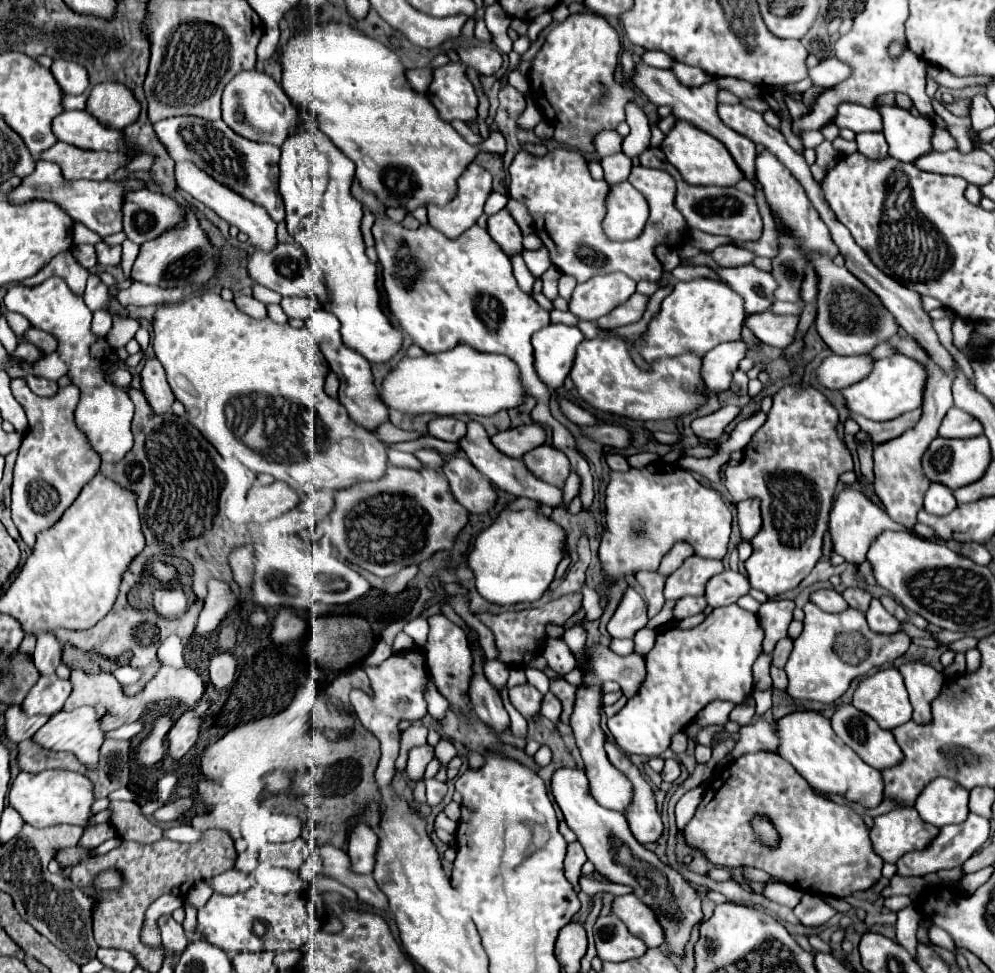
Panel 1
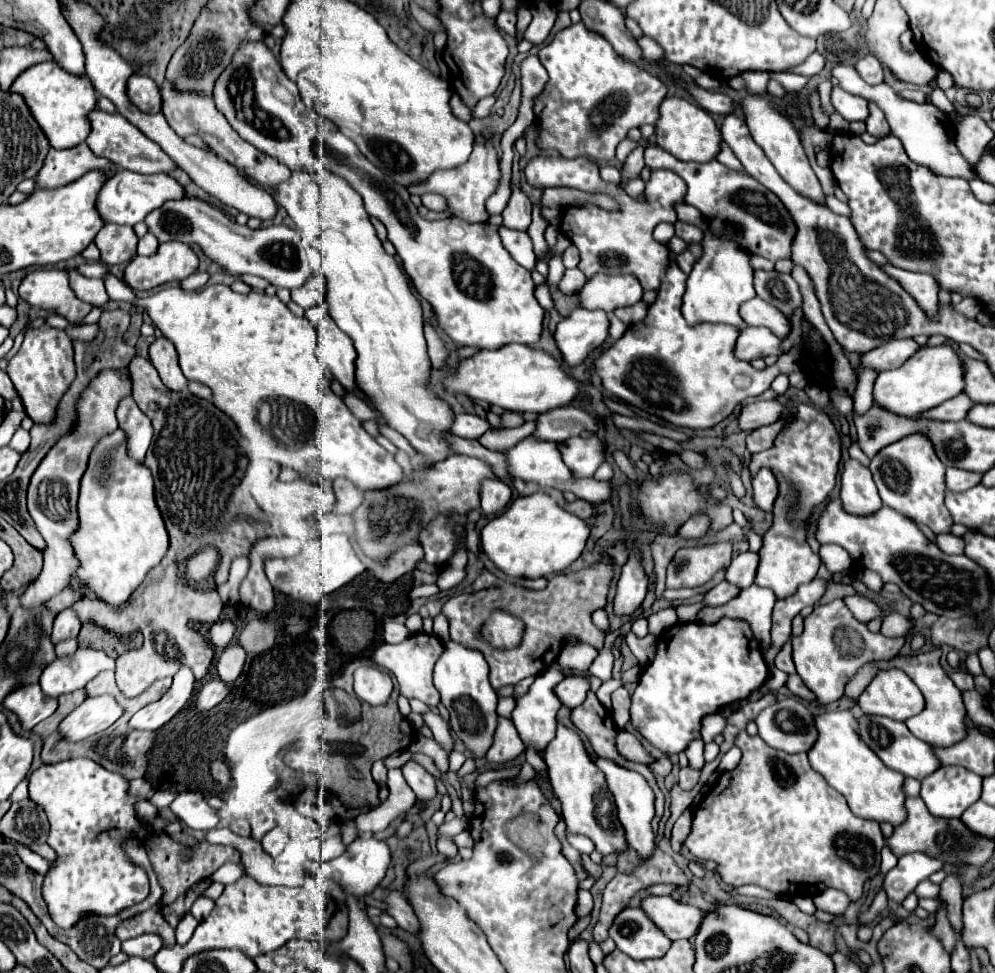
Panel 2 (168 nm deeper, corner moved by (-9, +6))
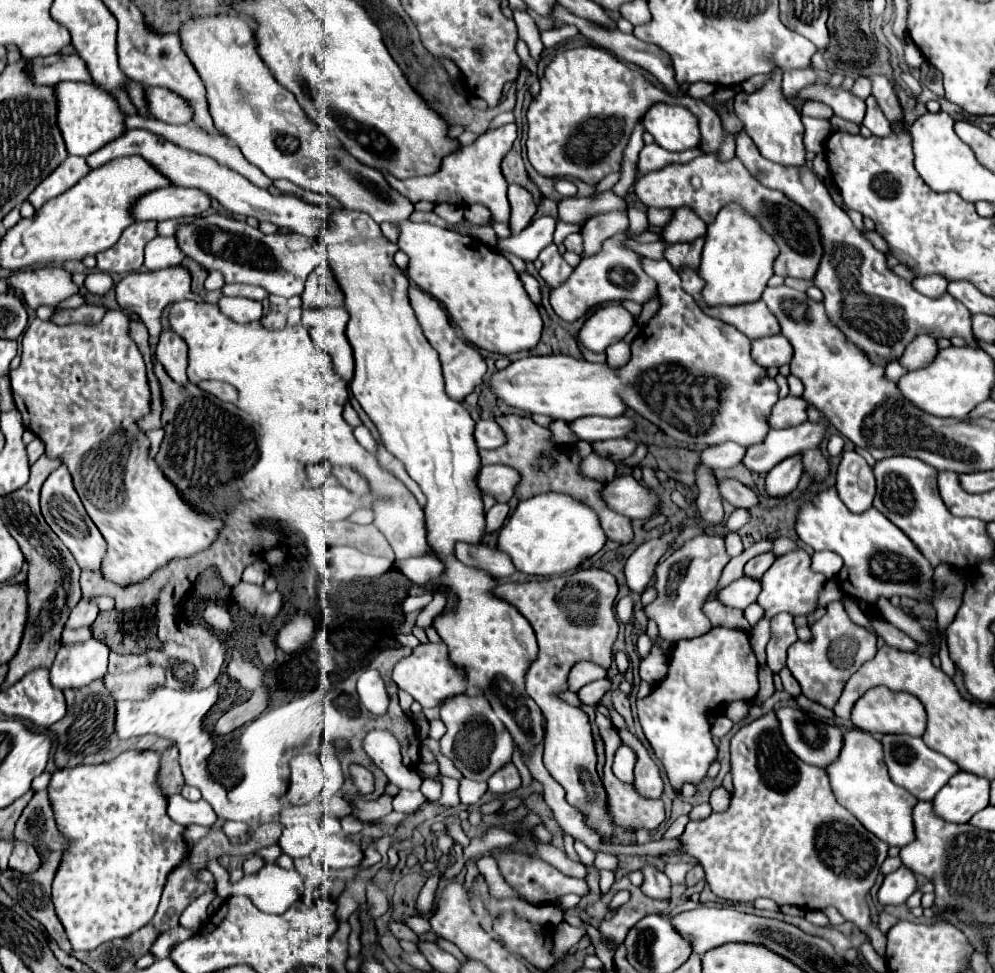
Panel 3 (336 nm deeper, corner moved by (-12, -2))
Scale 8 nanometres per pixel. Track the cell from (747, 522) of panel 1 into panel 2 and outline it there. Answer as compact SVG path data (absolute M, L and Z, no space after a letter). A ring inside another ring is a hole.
M760 468L758 474L754 476L754 502L760 510L772 512L774 500L778 496L778 482L776 476L770 468Z

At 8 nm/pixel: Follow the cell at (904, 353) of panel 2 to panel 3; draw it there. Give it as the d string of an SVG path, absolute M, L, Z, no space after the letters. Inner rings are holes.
M917 336L903 352L903 356L897 360L905 370L919 370L925 368L937 354L935 338L931 336Z

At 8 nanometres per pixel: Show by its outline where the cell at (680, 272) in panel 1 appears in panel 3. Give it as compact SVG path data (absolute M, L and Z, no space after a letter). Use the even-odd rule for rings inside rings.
M703 238L685 244L671 244L671 248L667 248L665 252L665 260L669 260L669 264L677 270L683 268L697 270L701 262L701 248L703 248Z

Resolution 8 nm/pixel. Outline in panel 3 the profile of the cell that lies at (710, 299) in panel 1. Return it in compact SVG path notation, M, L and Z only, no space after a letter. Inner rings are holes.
M725 206L713 224L707 226L703 258L699 266L699 276L705 282L701 296L705 306L735 306L749 304L761 298L767 280L773 276L773 260L777 258L777 244L761 228L761 224L751 218L741 206Z

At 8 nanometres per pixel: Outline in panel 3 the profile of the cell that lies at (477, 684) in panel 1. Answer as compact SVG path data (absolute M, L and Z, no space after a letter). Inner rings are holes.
M513 762L505 764L505 768L497 770L491 778L489 778L489 790L493 794L505 794L505 792L513 792L521 786L521 778L519 772L515 768Z

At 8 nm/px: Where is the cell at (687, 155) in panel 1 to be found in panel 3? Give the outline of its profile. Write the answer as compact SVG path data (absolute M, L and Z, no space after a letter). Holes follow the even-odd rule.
M655 104L643 118L645 130L655 138L655 142L669 152L685 152L699 144L699 120L687 108L671 104Z

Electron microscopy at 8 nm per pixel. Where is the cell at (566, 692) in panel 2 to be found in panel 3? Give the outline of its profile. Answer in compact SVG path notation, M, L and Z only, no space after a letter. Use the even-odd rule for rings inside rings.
M607 678L595 680L595 682L587 684L587 686L583 686L583 688L577 692L577 696L579 696L581 704L585 704L585 706L595 706L595 704L603 698L603 694L609 690L609 686L611 686L611 682L609 682Z

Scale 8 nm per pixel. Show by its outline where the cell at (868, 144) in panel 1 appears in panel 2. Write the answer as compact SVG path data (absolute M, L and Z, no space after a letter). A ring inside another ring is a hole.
M868 102L868 118L866 118L866 126L868 126L868 132L874 134L874 136L882 136L882 134L888 134L890 128L888 128L888 122L884 118L884 112L878 108L876 102Z

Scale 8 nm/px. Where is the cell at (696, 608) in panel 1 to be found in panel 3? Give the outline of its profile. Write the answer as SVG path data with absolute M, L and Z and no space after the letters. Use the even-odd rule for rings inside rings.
M739 578L735 582L731 582L727 588L723 588L719 594L717 594L717 600L723 604L723 606L729 606L729 608L747 608L749 604L753 604L757 600L757 594L761 592L761 582L759 580L753 580L753 578Z

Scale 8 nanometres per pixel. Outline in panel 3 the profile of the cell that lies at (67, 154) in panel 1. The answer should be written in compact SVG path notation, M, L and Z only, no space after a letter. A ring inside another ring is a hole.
M67 156L37 188L35 192L31 192L29 202L39 208L43 206L47 200L67 192L71 186L75 186L83 176L89 174L89 164L85 158L79 156Z

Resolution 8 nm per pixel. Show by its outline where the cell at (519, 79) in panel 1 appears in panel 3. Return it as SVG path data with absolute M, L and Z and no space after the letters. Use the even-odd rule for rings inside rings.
M473 204L473 206L467 206L465 208L465 220L473 222L473 224L491 224L493 222L493 214L489 212L489 208L481 206L481 204Z

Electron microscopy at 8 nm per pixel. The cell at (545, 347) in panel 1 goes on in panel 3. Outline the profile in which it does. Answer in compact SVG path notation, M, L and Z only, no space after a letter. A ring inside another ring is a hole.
M601 306L585 320L577 340L591 352L605 352L605 348L619 342L633 324L635 318L623 306Z

